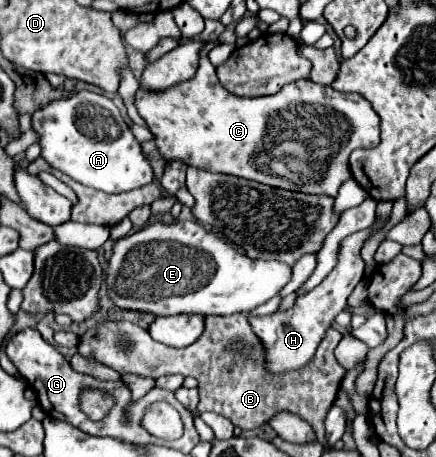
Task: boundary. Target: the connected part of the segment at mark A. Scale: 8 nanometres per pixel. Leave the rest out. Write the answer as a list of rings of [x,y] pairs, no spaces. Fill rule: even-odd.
[[[78,90],[72,98],[50,102],[32,114],[32,128],[40,134],[42,158],[84,186],[120,194],[154,182],[152,166],[140,142],[132,136],[114,102],[102,94]]]

